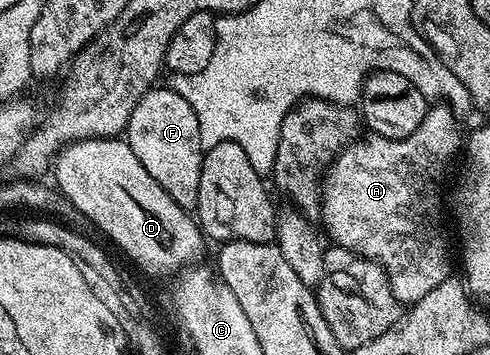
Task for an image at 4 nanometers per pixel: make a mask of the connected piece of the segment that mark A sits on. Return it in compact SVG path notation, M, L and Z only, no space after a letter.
M447 105L429 106L426 117L422 117L422 125L414 133L410 133L405 139L387 139L373 133L365 134L348 144L335 159L332 160L327 168L328 176L323 176L322 182L318 187L318 216L324 222L324 227L328 230L328 235L332 238L331 242L337 247L344 247L347 251L353 251L356 255L361 255L363 259L375 259L376 264L386 273L390 281L390 289L394 297L401 305L411 305L421 301L432 289L437 288L450 276L448 269L448 239L444 236L444 219L440 216L440 182L444 179L444 170L452 163L452 158L459 156L462 151L462 135L460 139L460 127L456 124L458 119L457 112Z

